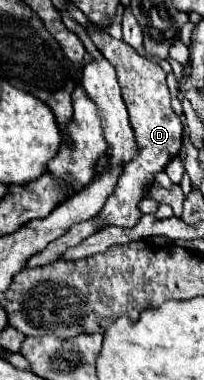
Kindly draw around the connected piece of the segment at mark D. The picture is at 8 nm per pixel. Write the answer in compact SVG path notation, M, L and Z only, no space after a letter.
M85 27L85 31L89 33L95 47L103 53L103 57L117 71L117 79L119 79L119 85L121 85L121 95L123 95L123 101L127 105L129 119L131 119L135 139L137 139L137 145L139 145L137 157L123 167L123 175L119 177L115 193L107 199L105 207L99 211L95 221L99 223L99 227L115 225L115 227L131 229L131 227L135 227L135 223L141 217L141 211L137 209L137 205L143 199L145 187L151 185L153 175L157 171L163 171L165 165L179 153L181 143L183 143L181 141L183 125L181 125L181 119L171 109L171 97L169 97L167 83L165 83L165 71L157 63L141 57L131 45L127 45L125 41L113 39L107 31L103 31L99 27Z

